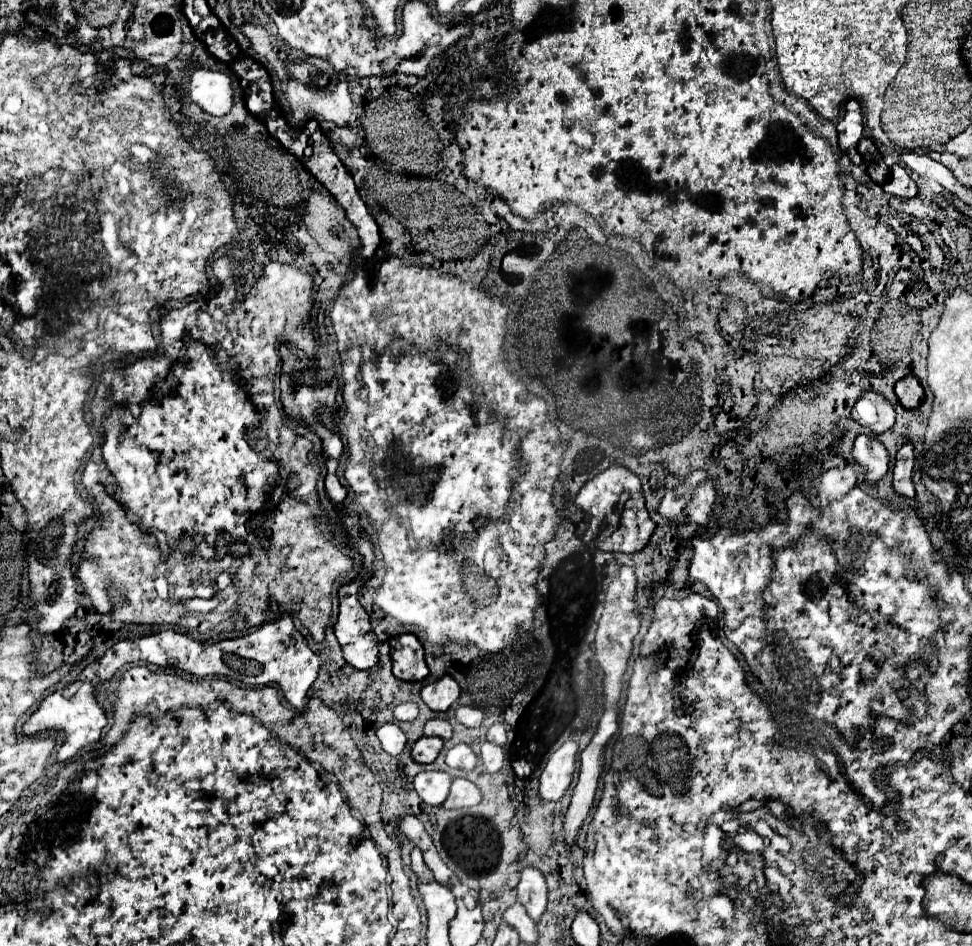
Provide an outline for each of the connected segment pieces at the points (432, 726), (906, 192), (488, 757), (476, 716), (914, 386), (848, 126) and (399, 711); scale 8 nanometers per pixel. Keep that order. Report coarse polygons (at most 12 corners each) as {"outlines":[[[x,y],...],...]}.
{"outlines":[[[443,718],[425,724],[425,736],[451,738],[451,724]],[[895,164],[883,190],[899,196],[917,196],[917,184],[907,170]],[[481,746],[481,762],[489,774],[499,772],[505,760],[501,746]],[[459,706],[455,720],[467,728],[483,722],[483,712],[473,706]],[[915,376],[897,382],[895,394],[903,408],[921,404],[923,388]],[[849,100],[837,122],[839,146],[861,164],[857,142],[863,136],[863,112]],[[399,704],[393,710],[395,720],[415,720],[417,704]]]}

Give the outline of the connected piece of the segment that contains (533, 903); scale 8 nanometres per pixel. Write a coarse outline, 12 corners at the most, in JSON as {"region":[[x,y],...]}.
{"region":[[525,868],[517,886],[517,902],[539,922],[547,906],[545,878]]}

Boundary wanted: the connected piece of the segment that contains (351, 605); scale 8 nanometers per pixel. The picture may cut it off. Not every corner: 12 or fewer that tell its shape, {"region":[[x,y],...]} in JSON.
{"region":[[339,594],[335,636],[357,670],[377,664],[377,640],[357,598]]}

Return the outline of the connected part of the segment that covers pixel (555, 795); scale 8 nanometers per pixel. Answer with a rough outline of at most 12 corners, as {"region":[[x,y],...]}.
{"region":[[577,742],[549,758],[539,798],[561,800],[573,780]]}

